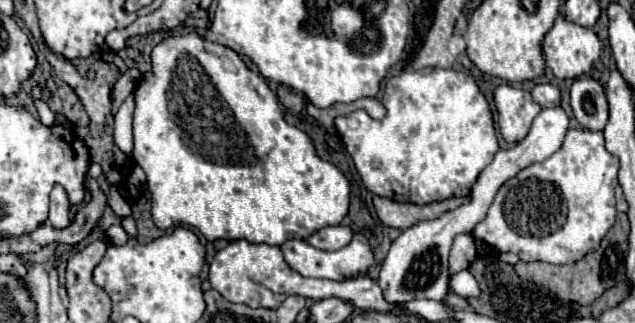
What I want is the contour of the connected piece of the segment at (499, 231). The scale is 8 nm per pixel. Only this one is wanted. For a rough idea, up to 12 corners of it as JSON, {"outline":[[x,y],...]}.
{"outline":[[602,132],[498,190],[472,234],[570,264],[612,228],[618,160]]}

